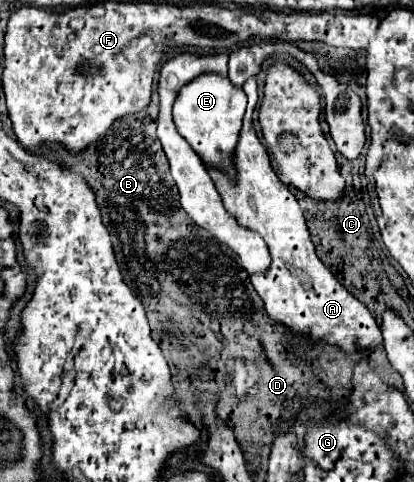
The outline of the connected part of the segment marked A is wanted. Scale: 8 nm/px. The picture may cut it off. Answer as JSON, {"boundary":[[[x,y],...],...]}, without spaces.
{"boundary":[[[249,77],[243,83],[243,91],[249,97],[249,105],[247,105],[237,147],[233,151],[235,179],[219,171],[217,167],[209,167],[209,165],[205,167],[217,191],[221,193],[223,203],[227,205],[227,211],[235,215],[235,219],[243,227],[257,231],[267,243],[271,265],[263,273],[251,275],[251,283],[255,291],[265,301],[265,309],[269,317],[273,321],[283,323],[297,335],[303,335],[311,341],[325,339],[331,345],[339,345],[345,353],[353,353],[357,347],[363,347],[363,349],[379,347],[383,343],[379,325],[375,323],[369,309],[361,301],[357,301],[315,255],[315,245],[309,237],[303,211],[295,195],[289,191],[289,187],[279,181],[277,173],[271,167],[267,149],[261,145],[253,129],[251,115],[257,105],[255,77]]]}

